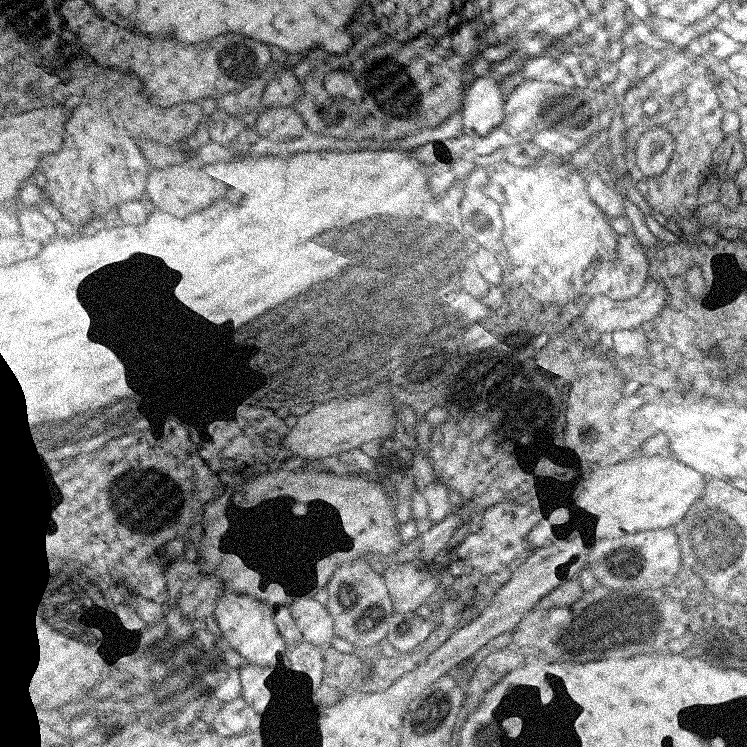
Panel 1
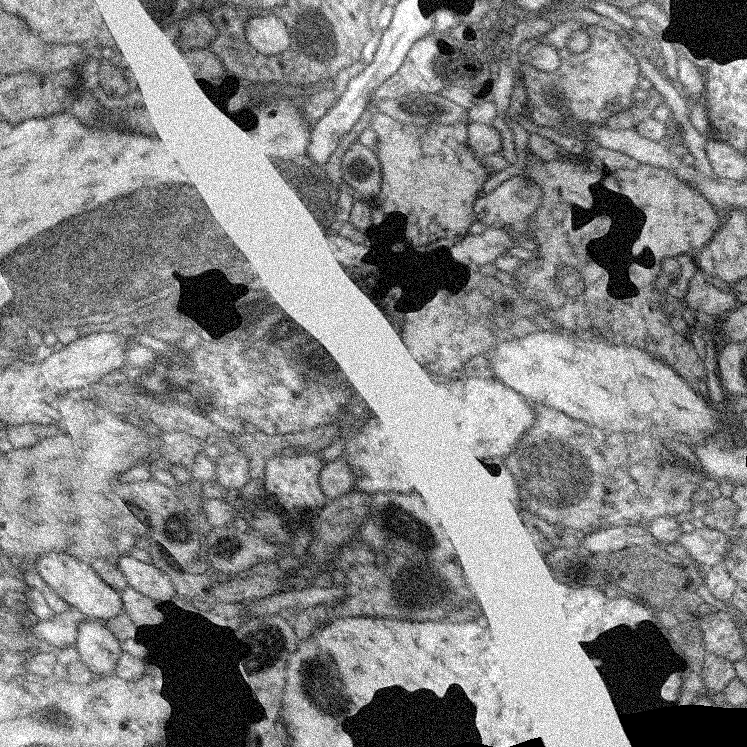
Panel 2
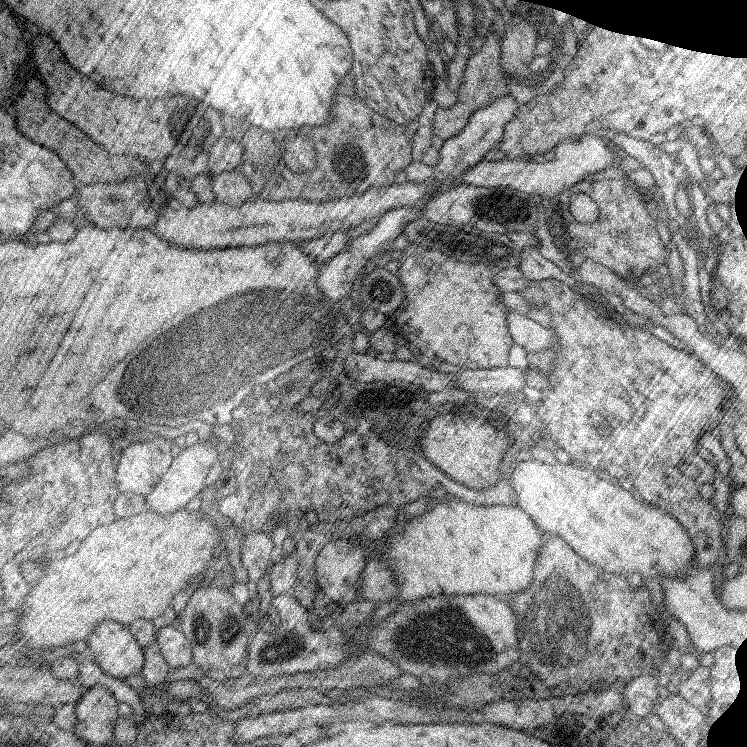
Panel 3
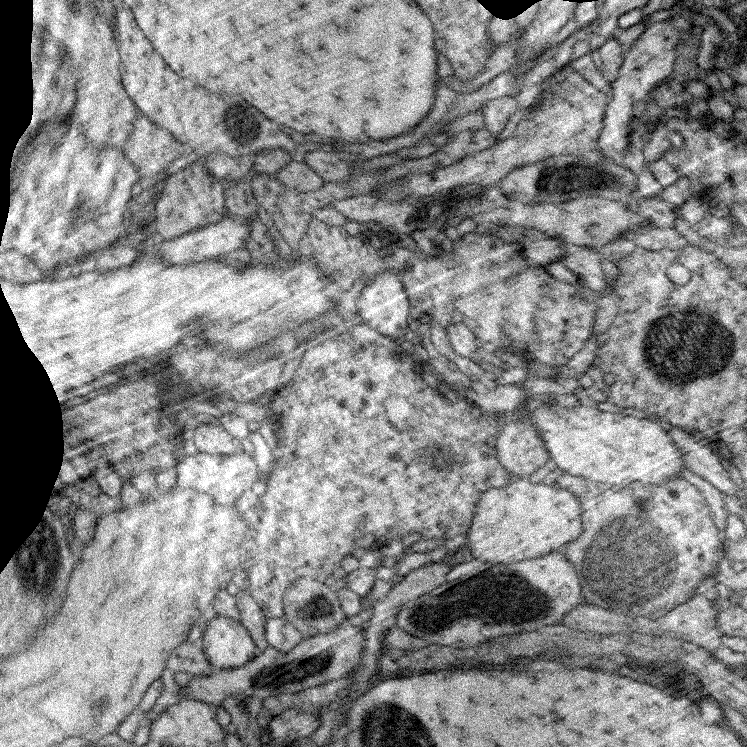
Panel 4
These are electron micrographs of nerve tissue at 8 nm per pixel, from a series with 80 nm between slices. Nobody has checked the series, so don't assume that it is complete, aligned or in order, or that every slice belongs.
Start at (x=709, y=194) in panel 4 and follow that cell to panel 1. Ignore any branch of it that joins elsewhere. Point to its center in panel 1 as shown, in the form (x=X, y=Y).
(x=697, y=124)

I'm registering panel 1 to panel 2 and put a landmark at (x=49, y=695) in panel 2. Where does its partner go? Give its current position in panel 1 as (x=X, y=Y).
(x=203, y=742)

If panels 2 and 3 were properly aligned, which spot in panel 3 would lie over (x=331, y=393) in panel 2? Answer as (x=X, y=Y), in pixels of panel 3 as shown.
(x=407, y=471)

